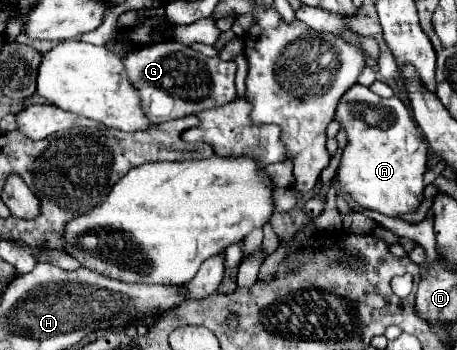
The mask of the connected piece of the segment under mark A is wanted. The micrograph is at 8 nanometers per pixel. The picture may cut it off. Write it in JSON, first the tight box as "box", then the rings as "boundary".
{"box":[334,84,428,218],"boundary":[[[354,84],[342,96],[336,118],[346,128],[348,146],[344,148],[334,186],[362,206],[392,218],[416,212],[424,200],[428,144],[402,100],[396,96],[386,100],[366,86]]]}

